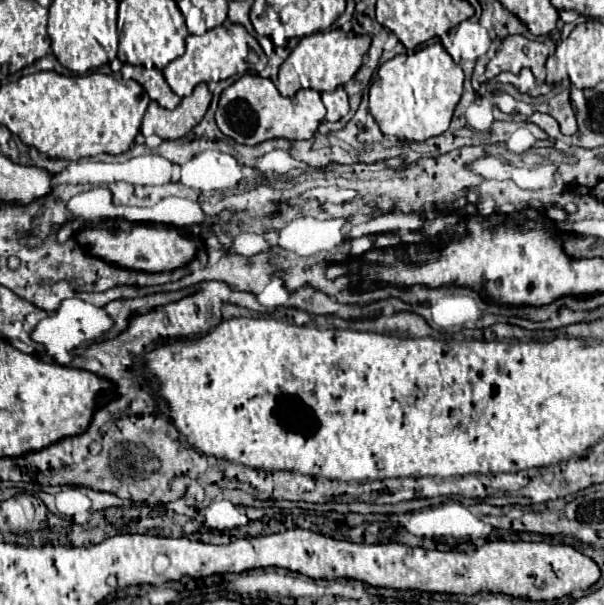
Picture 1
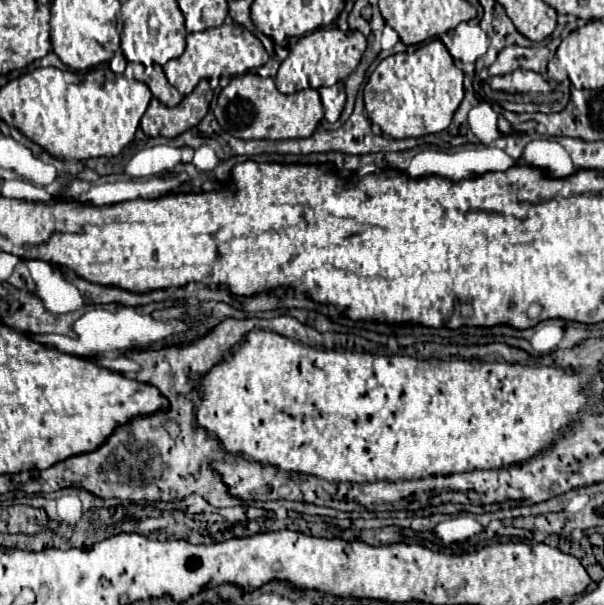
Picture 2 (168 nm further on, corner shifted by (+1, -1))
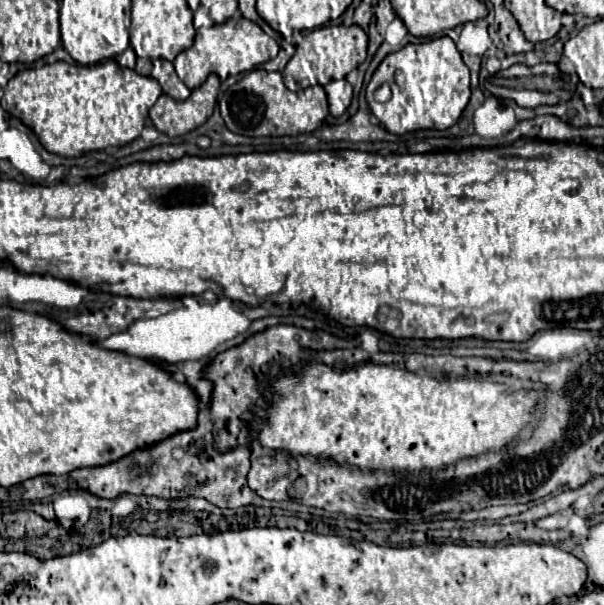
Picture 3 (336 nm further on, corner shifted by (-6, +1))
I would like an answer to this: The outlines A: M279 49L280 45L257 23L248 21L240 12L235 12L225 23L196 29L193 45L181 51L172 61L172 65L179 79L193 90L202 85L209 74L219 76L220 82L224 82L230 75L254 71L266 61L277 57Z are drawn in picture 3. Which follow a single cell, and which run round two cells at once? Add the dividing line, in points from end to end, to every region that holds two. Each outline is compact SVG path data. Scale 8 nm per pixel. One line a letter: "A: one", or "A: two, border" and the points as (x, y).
A: one

